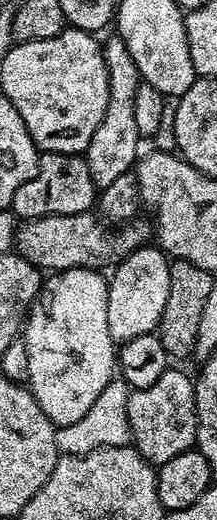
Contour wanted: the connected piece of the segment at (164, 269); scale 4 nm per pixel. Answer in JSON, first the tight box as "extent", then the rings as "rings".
{"extent":[107,244,169,344],"rings":[[[148,244],[137,248],[124,262],[114,267],[107,283],[107,311],[109,312],[109,336],[117,344],[133,341],[135,337],[152,333],[165,312],[165,300],[169,300],[168,255],[158,245]]]}

